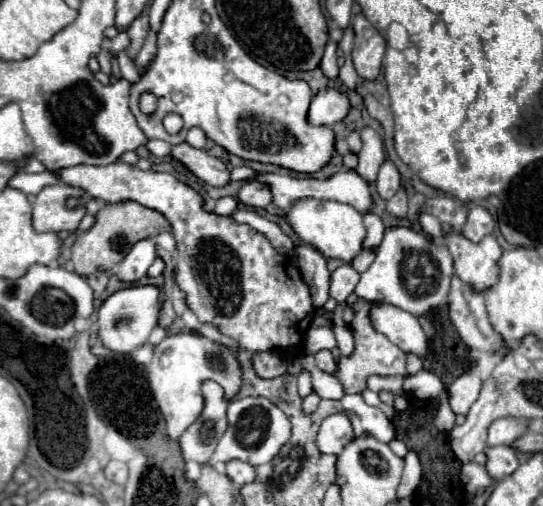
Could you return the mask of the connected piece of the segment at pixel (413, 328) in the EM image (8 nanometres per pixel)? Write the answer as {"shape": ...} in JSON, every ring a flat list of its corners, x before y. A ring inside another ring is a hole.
{"shape":[[372,303,370,319,374,329,386,335,402,351,414,353,418,357,428,353,428,337,412,313,388,303]]}

